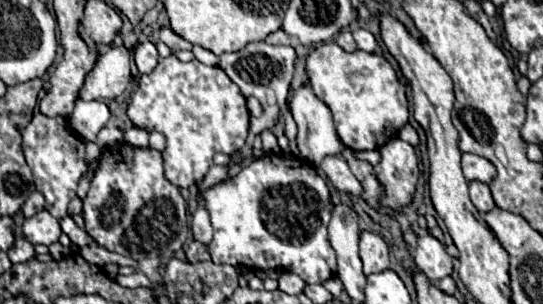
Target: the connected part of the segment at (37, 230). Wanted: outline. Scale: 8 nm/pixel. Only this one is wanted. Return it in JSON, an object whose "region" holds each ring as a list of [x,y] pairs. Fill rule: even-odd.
{"region":[[[46,210],[34,214],[32,218],[26,218],[22,230],[24,230],[24,236],[28,242],[46,244],[46,246],[52,242],[58,242],[60,234],[62,234],[58,220]]]}

